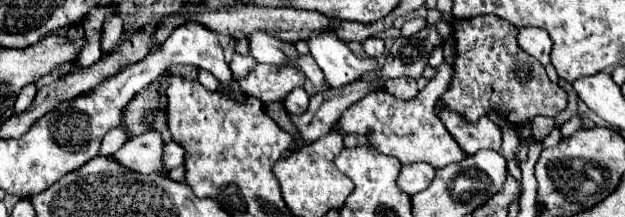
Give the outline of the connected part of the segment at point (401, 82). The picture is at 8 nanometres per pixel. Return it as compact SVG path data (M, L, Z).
M397 77L385 83L385 91L389 91L391 95L399 99L411 99L417 95L417 83L411 77Z

